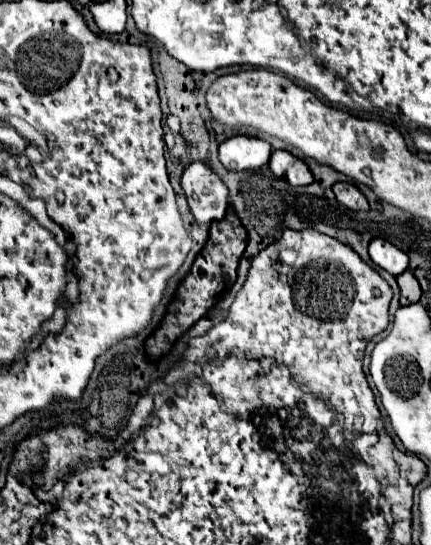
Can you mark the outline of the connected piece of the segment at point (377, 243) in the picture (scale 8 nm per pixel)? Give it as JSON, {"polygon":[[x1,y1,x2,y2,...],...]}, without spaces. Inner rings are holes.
{"polygon":[[374,239,374,241,370,241,368,253,370,253,370,259,378,267,386,269,392,275,400,275,402,271,408,269,408,257,406,257,406,253,400,251,396,245,392,245,386,239]]}

